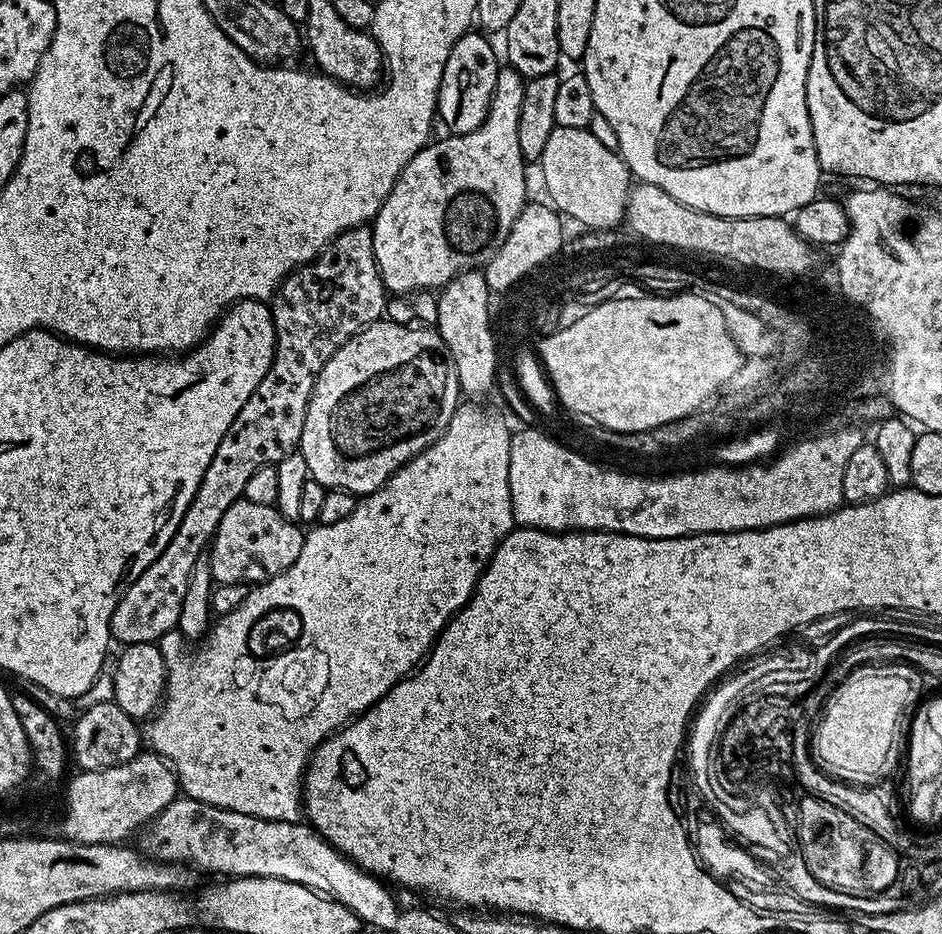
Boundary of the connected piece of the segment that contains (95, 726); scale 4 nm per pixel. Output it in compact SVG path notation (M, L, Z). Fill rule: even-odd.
M105 698L92 704L84 713L75 717L70 728L70 756L77 764L77 769L85 772L106 770L110 766L122 766L130 762L142 751L141 725L122 706L111 699ZM76 724L76 725L75 725ZM141 744L141 745L140 745Z

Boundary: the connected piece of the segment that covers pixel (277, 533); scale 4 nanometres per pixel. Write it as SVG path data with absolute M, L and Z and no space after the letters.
M236 500L222 514L216 535L210 541L208 561L216 584L248 584L263 582L282 574L302 554L305 529L295 520L288 520L270 504Z

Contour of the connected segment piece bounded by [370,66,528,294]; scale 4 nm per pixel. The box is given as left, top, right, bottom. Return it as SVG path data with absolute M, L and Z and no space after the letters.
M501 66L498 70L498 78L494 82L494 94L490 98L490 106L482 126L478 126L478 130L470 130L470 134L458 134L457 136L444 134L441 140L433 139L420 148L418 154L414 154L414 158L410 158L410 162L406 162L406 166L400 172L400 177L394 182L390 194L384 199L375 220L370 224L374 242L374 258L378 262L378 270L384 287L389 293L415 294L421 290L439 290L455 276L461 276L463 272L483 269L489 258L502 246L502 242L506 242L518 214L524 208L526 203L524 195L528 192L528 184L524 181L526 161L518 146L518 114L522 114L522 94L525 83L525 78L520 75L518 70L509 66Z

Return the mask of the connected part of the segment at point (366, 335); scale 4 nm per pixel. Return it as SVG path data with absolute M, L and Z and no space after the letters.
M381 318L368 324L357 334L346 341L339 350L322 366L322 374L314 382L312 397L306 410L306 422L302 422L302 438L298 451L302 458L306 458L309 477L321 484L321 489L337 488L352 492L358 498L363 498L378 490L390 477L398 471L406 462L410 462L422 450L426 450L438 439L438 437L448 428L448 423L452 415L456 413L458 405L461 403L462 393L456 367L452 361L452 355L448 353L448 348L444 345L444 339L432 326L409 326L406 324L395 324L394 321Z

